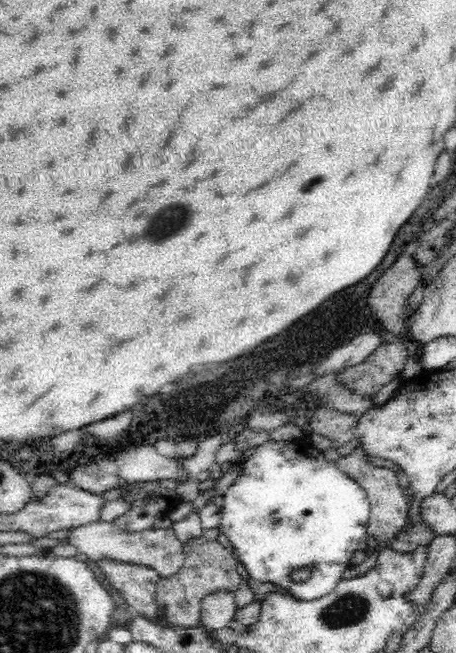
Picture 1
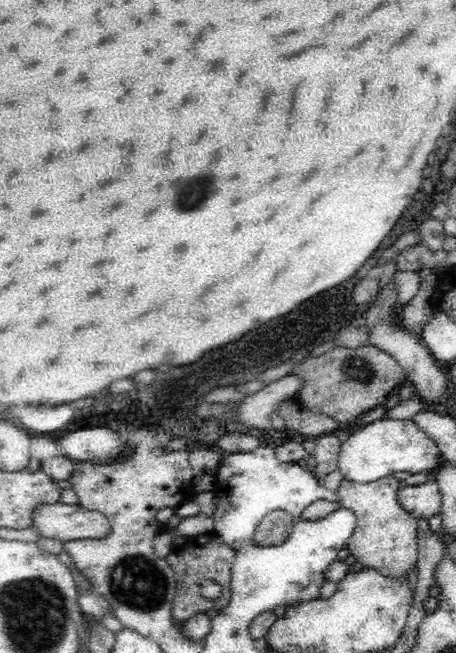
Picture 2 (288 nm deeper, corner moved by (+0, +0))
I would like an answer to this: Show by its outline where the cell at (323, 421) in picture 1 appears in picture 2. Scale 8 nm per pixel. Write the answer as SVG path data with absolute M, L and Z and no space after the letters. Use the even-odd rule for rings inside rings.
M320 434L312 440L316 442L316 450L312 454L316 458L316 468L312 470L312 474L316 480L322 480L324 476L338 470L338 456L340 456L344 436L342 434Z

